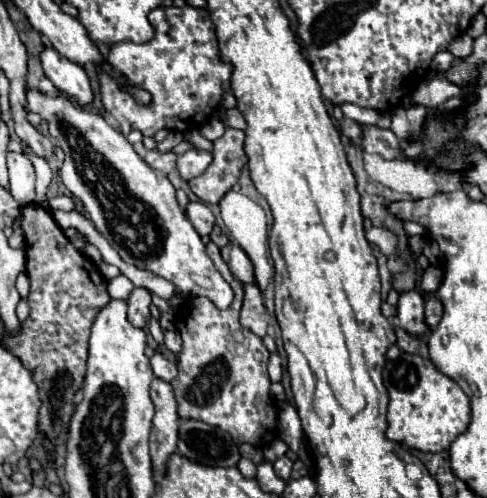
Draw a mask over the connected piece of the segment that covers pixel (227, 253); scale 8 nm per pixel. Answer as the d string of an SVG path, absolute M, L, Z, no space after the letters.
M227 244L225 248L221 248L221 256L227 262L235 280L239 280L241 284L253 284L255 282L253 264L251 264L249 256L237 244Z

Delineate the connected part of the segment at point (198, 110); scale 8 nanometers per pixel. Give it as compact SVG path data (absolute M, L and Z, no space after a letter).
M159 6L149 14L149 22L155 28L153 40L145 44L119 42L111 46L107 62L119 70L129 84L151 92L151 106L139 106L111 76L99 74L103 106L121 124L123 134L139 130L143 136L155 136L161 128L183 134L199 130L217 112L223 94L231 86L233 66L221 58L215 24L207 10L193 6Z

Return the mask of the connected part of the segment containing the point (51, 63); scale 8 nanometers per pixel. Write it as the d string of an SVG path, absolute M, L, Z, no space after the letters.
M45 48L41 54L43 62L43 72L45 76L63 92L67 94L73 102L79 106L91 106L93 104L93 90L89 84L89 78L85 70L67 58L59 56L57 50Z

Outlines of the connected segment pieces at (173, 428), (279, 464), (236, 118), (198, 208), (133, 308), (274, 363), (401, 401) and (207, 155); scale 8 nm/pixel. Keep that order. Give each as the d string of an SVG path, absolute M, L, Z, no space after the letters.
M155 378L151 384L151 400L155 404L151 428L151 464L155 472L165 474L167 460L177 450L177 402L171 386L159 378Z
M285 456L273 462L273 468L275 468L277 476L281 476L281 480L285 480L285 482L289 482L289 478L291 478L291 466L293 466L293 462L287 460Z
M235 108L235 110L227 110L225 126L229 126L229 128L239 128L239 130L245 130L245 128L247 128L247 122L245 122L243 114L241 114L241 112Z
M189 202L189 206L187 206L187 216L189 216L191 224L195 226L195 230L197 230L201 236L209 236L209 234L211 234L213 224L215 224L215 216L213 216L213 212L209 210L207 204L203 204L203 202Z
M135 288L131 292L131 296L127 298L129 304L129 322L135 328L145 328L151 314L149 314L149 306L151 306L151 294L145 288Z
M273 354L269 358L269 378L271 382L281 382L281 376L283 376L283 370L281 370L281 358L277 354Z
M401 352L397 360L385 364L383 382L389 392L389 440L395 440L413 450L435 454L449 450L451 442L467 430L471 420L469 396L457 386L455 380L439 372L429 358Z
M193 148L193 150L189 150L189 152L179 156L177 168L179 168L183 180L193 180L195 176L201 176L211 162L213 162L213 154L211 152Z

